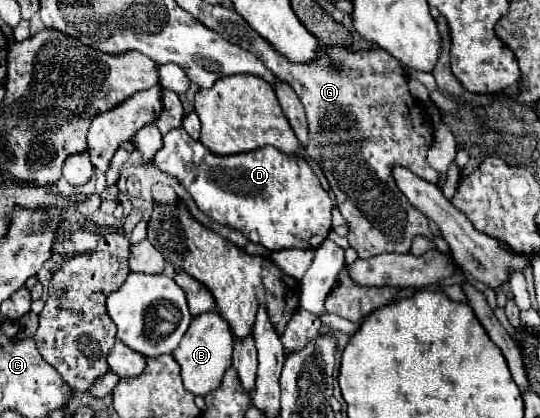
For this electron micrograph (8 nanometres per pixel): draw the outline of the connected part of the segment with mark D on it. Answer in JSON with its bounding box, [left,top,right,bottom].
[155,128,333,250]

